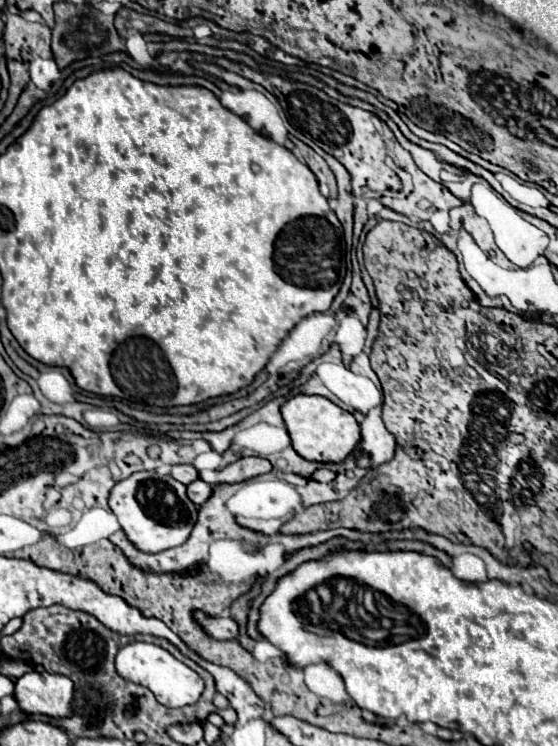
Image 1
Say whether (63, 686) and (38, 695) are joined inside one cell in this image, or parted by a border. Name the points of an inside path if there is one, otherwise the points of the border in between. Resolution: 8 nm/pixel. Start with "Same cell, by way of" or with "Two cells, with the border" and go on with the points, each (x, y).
Same cell, by way of (50, 688)

